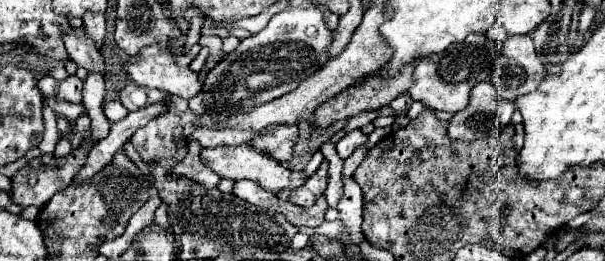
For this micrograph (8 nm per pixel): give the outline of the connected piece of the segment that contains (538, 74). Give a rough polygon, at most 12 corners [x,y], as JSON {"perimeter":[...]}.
{"perimeter":[[529,36],[501,44],[489,76],[499,98],[537,90],[545,66]]}

